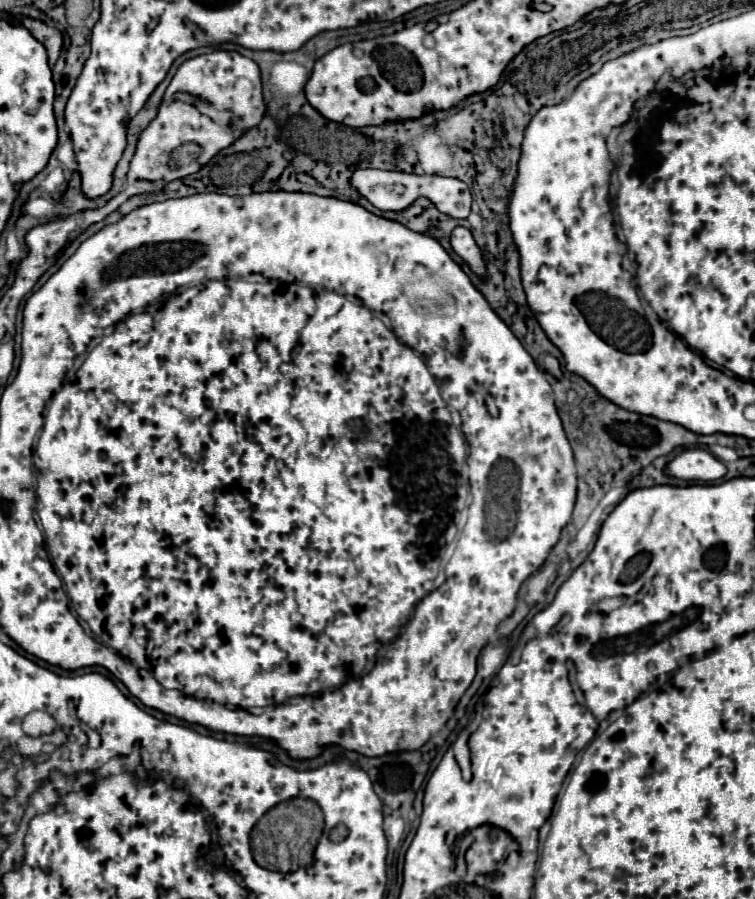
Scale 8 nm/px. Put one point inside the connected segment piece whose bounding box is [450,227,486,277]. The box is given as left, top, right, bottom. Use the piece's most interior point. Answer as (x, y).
(463, 243)

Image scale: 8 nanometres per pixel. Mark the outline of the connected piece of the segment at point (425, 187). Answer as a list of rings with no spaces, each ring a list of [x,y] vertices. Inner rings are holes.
[[[354,169],[350,177],[350,185],[358,189],[358,193],[368,199],[380,211],[402,211],[412,205],[418,197],[428,197],[438,211],[454,217],[466,219],[470,215],[472,195],[466,183],[452,177],[438,177],[438,175],[408,175],[398,171],[382,171],[382,169]]]

